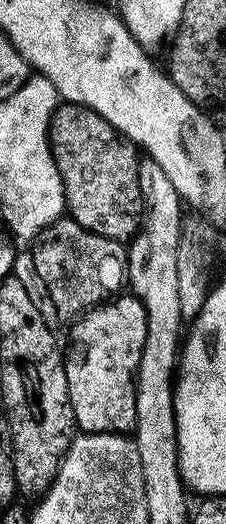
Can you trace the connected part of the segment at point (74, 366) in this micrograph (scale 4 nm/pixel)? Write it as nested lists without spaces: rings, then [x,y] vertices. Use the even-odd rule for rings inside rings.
[[[122,293],[73,320],[71,327],[74,328],[70,331],[70,344],[65,344],[64,347],[64,358],[75,428],[88,435],[133,432],[136,423],[134,380],[140,357],[144,353],[144,337],[148,333],[148,317],[144,305],[137,295]]]

